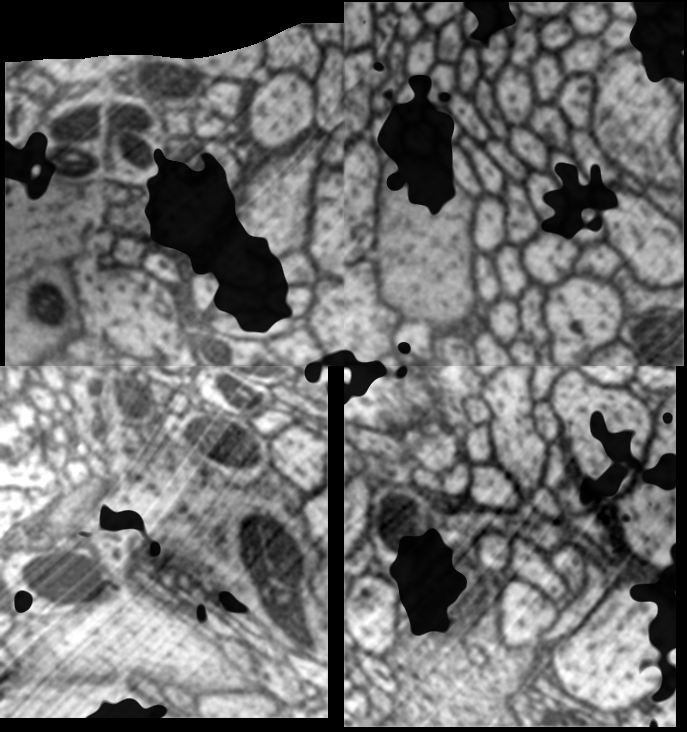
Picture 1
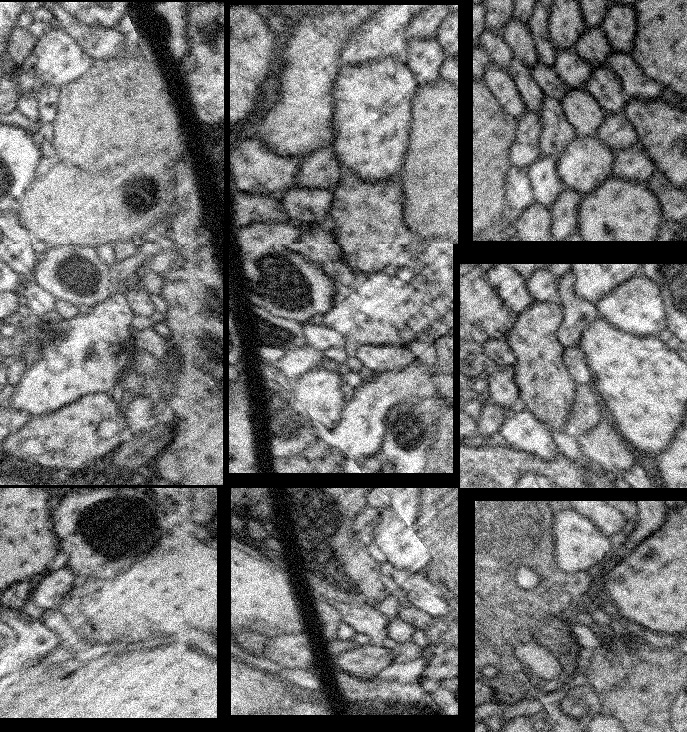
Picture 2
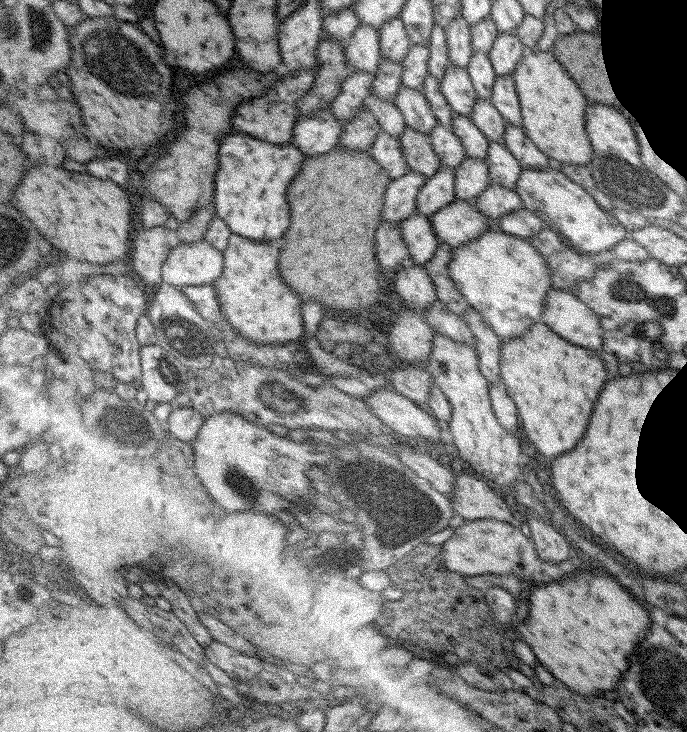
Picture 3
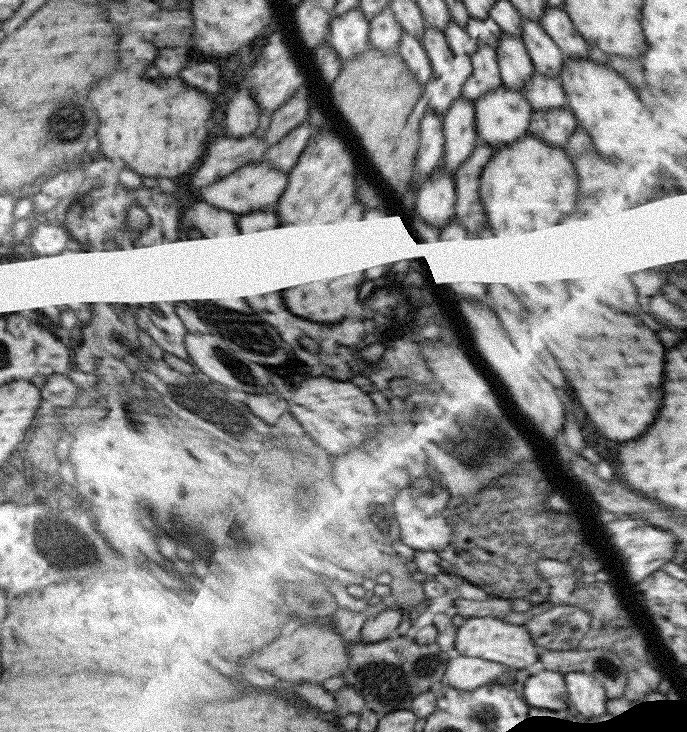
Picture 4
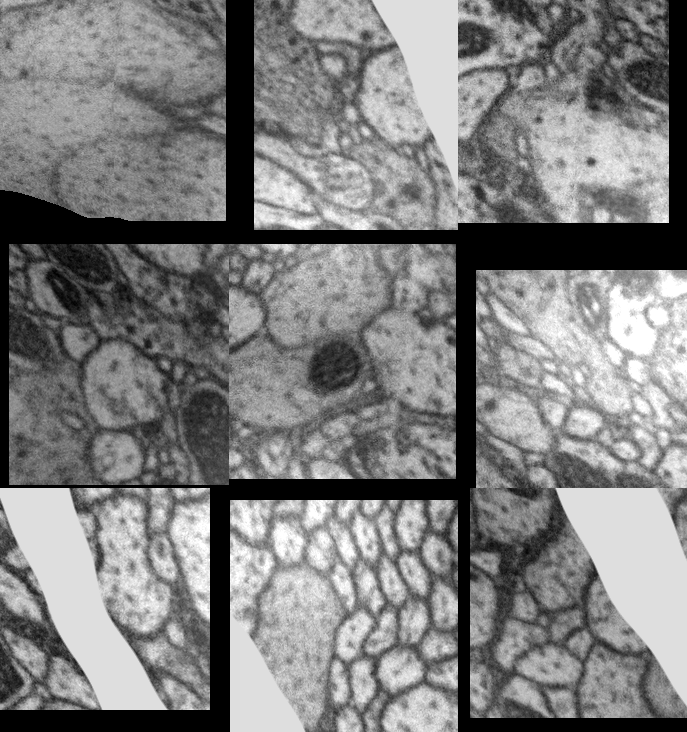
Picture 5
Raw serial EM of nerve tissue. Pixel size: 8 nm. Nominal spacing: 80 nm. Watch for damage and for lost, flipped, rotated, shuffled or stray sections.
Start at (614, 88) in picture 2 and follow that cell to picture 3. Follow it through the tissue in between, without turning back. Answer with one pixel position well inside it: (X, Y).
(504, 166)

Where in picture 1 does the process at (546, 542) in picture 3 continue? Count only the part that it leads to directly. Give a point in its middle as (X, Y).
(571, 561)

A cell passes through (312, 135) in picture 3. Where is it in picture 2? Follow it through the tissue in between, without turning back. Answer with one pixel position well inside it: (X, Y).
(426, 58)

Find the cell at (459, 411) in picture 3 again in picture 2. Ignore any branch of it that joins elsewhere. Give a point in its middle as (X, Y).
(548, 390)

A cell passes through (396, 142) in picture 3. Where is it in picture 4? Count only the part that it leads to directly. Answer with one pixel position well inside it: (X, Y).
(418, 57)

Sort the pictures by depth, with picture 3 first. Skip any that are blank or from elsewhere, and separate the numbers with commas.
3, 5, 4, 1, 2

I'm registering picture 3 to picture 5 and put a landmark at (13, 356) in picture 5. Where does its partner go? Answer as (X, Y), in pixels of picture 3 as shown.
(135, 452)

